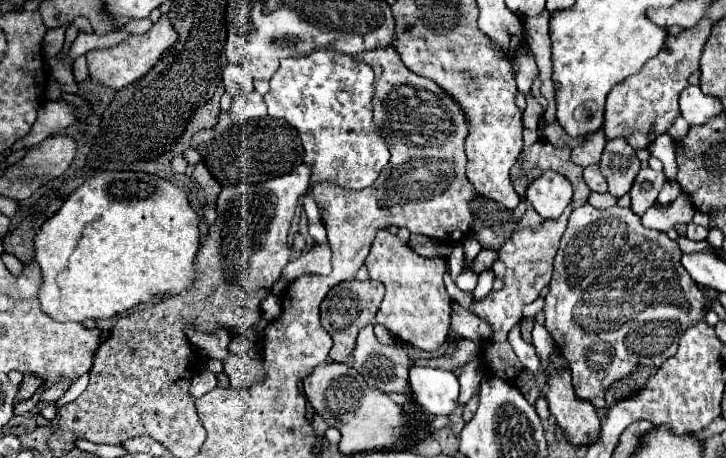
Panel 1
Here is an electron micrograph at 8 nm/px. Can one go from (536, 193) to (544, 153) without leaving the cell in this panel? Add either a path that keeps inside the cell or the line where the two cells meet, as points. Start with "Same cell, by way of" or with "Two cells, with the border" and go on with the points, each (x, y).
Two cells, with the border (542, 173), (554, 170), (560, 175), (565, 176), (571, 183), (573, 197), (563, 214)

